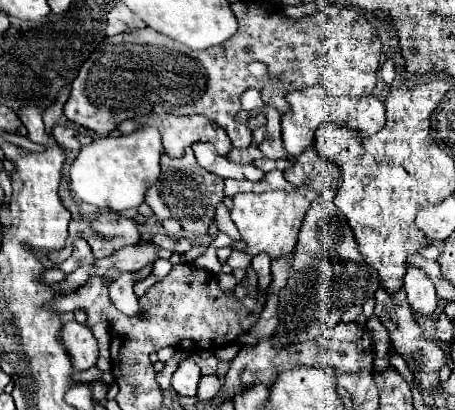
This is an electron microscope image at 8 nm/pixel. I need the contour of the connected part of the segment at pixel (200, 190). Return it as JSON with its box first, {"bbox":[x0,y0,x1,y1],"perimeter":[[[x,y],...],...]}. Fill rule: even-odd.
{"bbox":[146,148,224,234],"perimeter":[[[186,148],[186,154],[182,158],[170,158],[168,154],[164,154],[160,160],[160,168],[162,168],[160,178],[146,192],[148,206],[160,220],[176,218],[182,224],[182,228],[196,234],[204,234],[214,220],[216,204],[222,202],[224,198],[222,196],[224,180],[198,166],[194,152],[190,148]]]}

